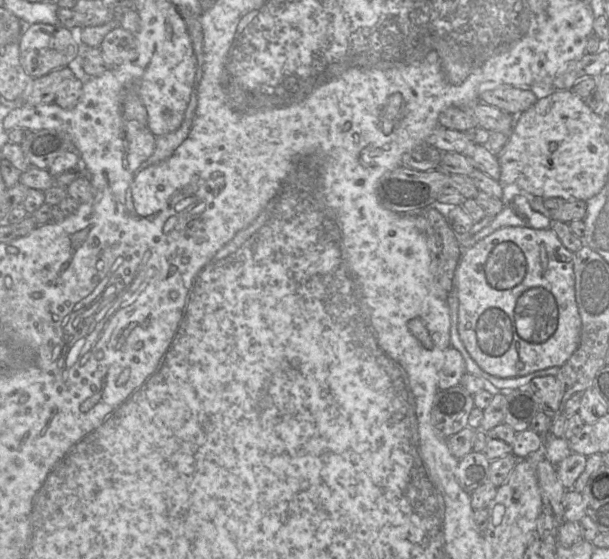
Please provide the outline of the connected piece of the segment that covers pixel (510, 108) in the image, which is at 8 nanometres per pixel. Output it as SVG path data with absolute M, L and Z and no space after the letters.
M503 84L485 91L480 101L495 106L513 116L518 116L536 103L537 97L531 90Z

